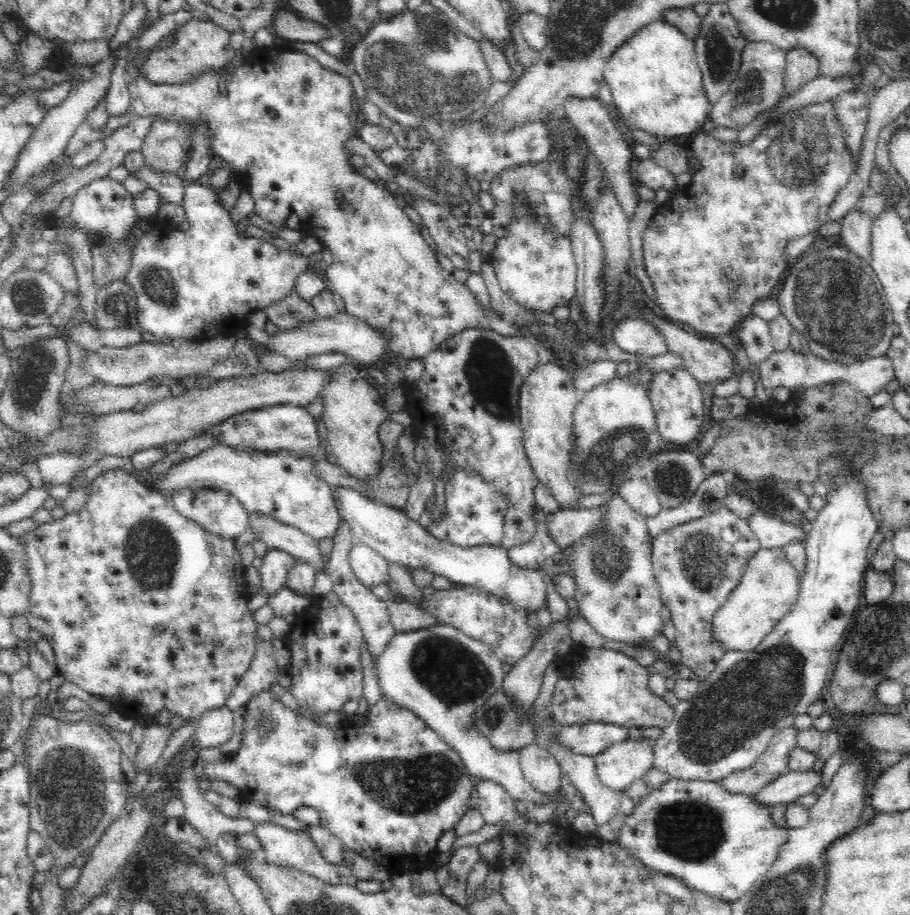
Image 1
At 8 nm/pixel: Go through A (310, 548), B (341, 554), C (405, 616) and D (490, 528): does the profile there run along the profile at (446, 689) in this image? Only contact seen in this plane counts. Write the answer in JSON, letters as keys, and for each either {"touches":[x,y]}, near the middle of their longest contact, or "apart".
{"A":"apart","B":{"touches":[384,645]},"C":{"touches":[416,629]},"D":"apart"}

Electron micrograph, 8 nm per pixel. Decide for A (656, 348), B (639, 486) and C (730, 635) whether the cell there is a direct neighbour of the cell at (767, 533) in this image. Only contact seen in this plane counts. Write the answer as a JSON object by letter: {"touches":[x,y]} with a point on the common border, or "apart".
{"A":"apart","B":"apart","C":{"touches":[770,547]}}

